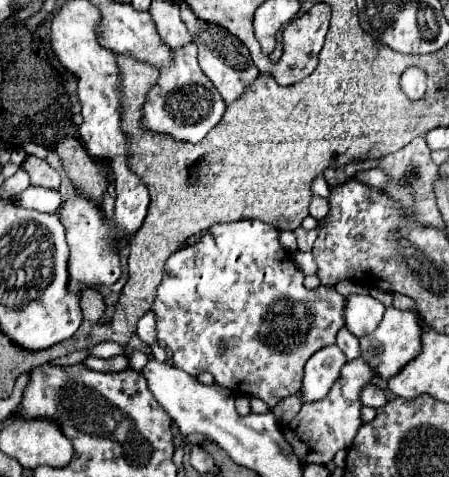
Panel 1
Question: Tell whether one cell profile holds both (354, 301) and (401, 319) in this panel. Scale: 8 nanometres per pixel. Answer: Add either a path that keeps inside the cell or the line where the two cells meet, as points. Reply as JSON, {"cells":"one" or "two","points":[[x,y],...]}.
{"cells":"two","points":[[359,339],[365,338],[366,336],[373,334],[378,329],[378,326],[380,325],[380,322],[382,321],[382,318],[385,314],[385,307]]}

